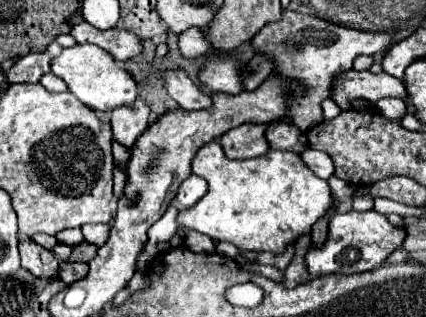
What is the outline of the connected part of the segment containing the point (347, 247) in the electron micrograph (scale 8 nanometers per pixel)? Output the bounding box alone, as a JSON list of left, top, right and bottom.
[305,210,405,276]

